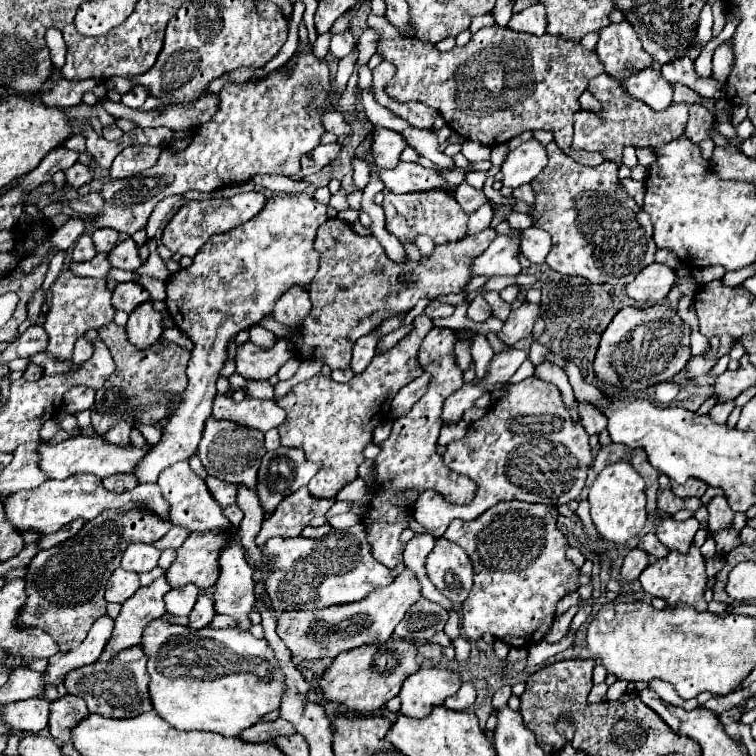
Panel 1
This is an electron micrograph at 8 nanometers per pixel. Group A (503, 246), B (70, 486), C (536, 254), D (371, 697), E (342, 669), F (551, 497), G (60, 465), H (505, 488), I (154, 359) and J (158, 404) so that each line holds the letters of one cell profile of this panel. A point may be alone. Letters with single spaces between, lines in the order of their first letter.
A
B
C
D E
F H
G
I J

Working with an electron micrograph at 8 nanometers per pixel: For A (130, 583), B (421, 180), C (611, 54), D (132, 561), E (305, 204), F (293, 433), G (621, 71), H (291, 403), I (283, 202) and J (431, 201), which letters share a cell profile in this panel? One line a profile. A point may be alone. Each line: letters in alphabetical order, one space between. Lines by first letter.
A
B
C G
D
E I
F H
J

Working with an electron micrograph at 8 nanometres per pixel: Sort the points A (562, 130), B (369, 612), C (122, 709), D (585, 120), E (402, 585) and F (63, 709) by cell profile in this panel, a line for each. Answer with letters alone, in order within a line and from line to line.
A
B E
C
D
F

